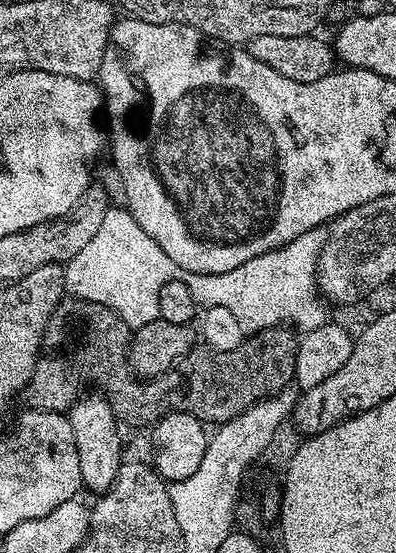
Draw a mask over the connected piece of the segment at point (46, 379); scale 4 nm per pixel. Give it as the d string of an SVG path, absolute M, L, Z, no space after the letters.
M68 298L63 301L62 304L62 316L64 312L64 340L60 340L56 344L56 353L52 357L41 359L40 363L36 366L36 373L30 378L28 385L24 387L22 393L22 400L25 400L27 407L32 410L43 410L46 412L59 412L61 414L67 413L68 409L85 395L89 391L88 384L97 384L99 391L110 402L110 406L114 410L117 421L121 425L127 426L129 424L132 428L144 428L153 426L164 416L171 414L172 412L185 412L186 414L193 415L194 418L203 421L208 426L219 426L227 422L230 418L234 418L238 414L242 414L249 406L256 404L259 400L266 400L270 396L276 396L278 393L285 391L289 387L288 384L297 379L298 376L298 336L297 333L292 333L293 329L288 326L281 326L278 328L267 328L261 332L249 335L238 346L238 350L226 350L225 352L219 352L213 348L207 346L193 347L192 351L185 354L184 359L179 361L175 366L168 369L163 376L157 376L155 378L148 378L141 382L134 375L129 362L128 362L128 349L130 347L130 329L128 323L119 316L114 310L110 310L105 304L99 304L98 302L90 302L89 300L78 300L75 298Z

